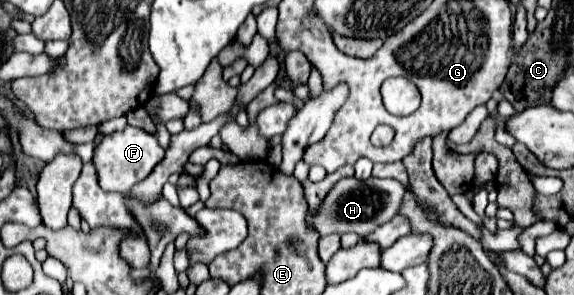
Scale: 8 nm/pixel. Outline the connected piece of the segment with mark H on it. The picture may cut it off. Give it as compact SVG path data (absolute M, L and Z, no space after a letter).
M354 177L342 179L328 193L320 211L316 215L310 215L312 225L320 231L320 235L328 235L334 231L342 235L354 231L360 237L364 237L398 213L402 195L404 195L404 185L398 183L396 179L374 179L374 177L370 177L368 181L358 181Z

